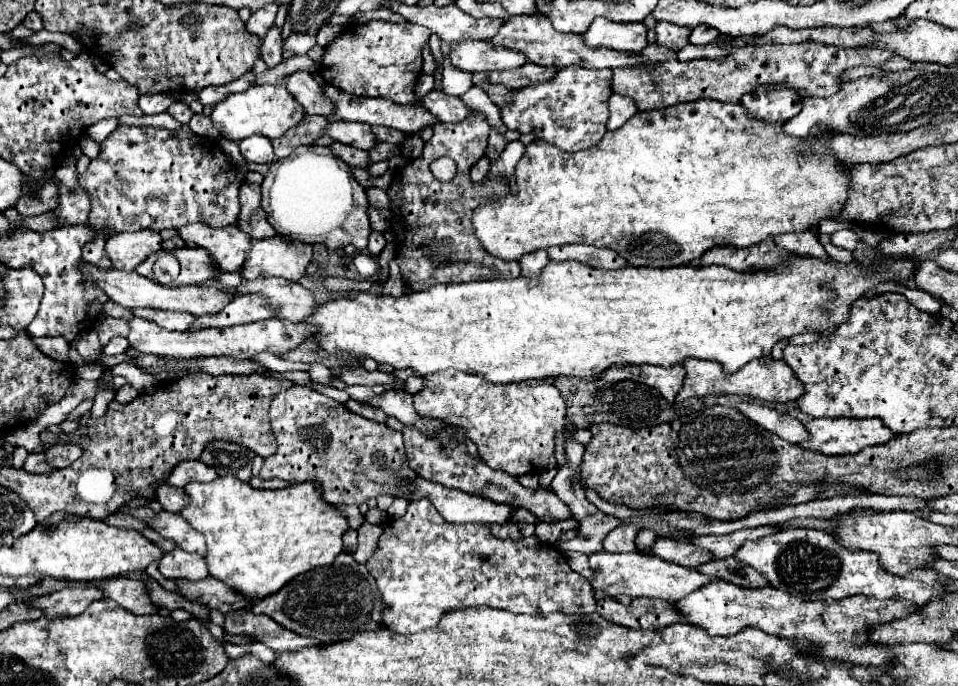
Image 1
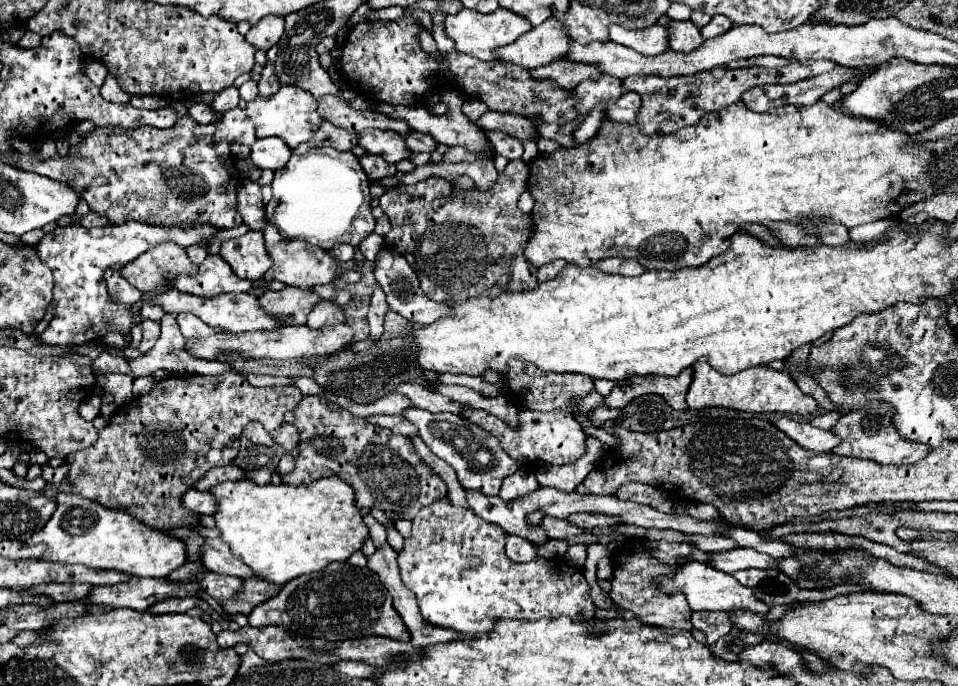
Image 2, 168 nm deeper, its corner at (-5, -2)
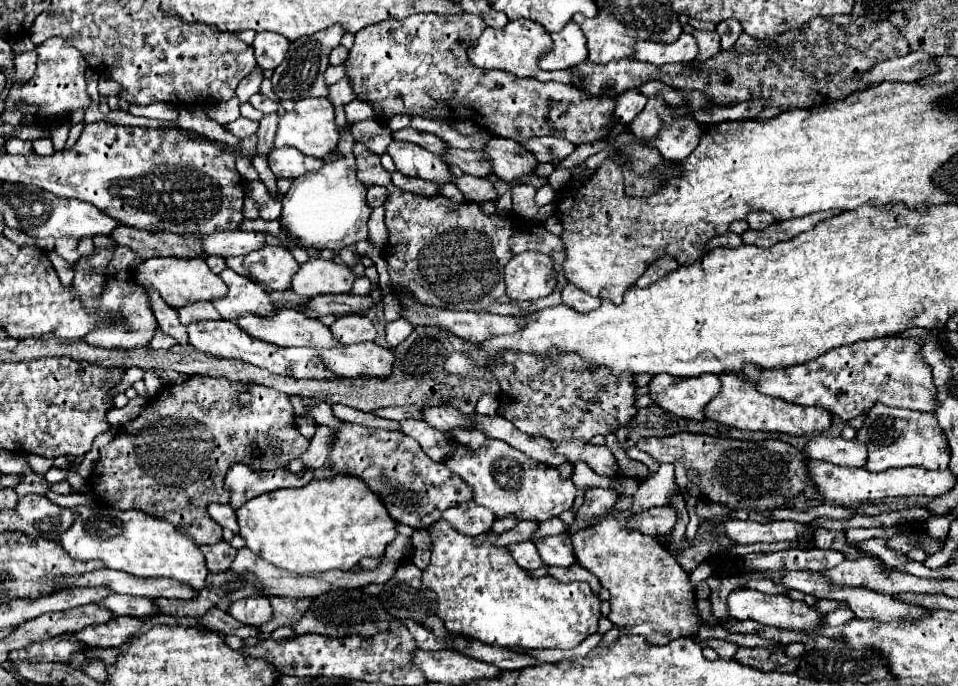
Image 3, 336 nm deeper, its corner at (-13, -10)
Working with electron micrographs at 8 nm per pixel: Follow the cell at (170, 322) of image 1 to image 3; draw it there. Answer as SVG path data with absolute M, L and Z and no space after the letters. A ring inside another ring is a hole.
M197 320L197 322L191 322L187 332L189 332L189 344L205 354L213 354L219 358L243 360L243 362L255 364L259 368L265 368L273 374L285 374L285 376L293 376L293 378L333 378L333 374L329 374L329 370L317 358L315 350L311 350L311 348L281 348L275 344L267 344L263 340L251 338L247 332L239 330L239 326L235 326L227 320Z

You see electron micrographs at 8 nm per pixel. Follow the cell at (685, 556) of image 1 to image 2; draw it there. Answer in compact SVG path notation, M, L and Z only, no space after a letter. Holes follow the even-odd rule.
M735 548L729 552L715 552L711 556L711 566L715 570L733 574L737 570L759 568L759 570L779 570L779 562L767 554L759 554L751 548Z

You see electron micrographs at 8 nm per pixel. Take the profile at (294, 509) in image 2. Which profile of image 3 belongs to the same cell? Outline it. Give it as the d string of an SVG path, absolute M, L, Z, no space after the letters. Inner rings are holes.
M331 476L327 480L311 480L303 488L281 488L259 498L247 500L237 510L239 536L247 542L245 546L267 560L269 564L289 570L295 574L327 572L327 570L351 570L361 558L381 558L387 544L395 538L395 522L389 518L385 506L359 478Z

